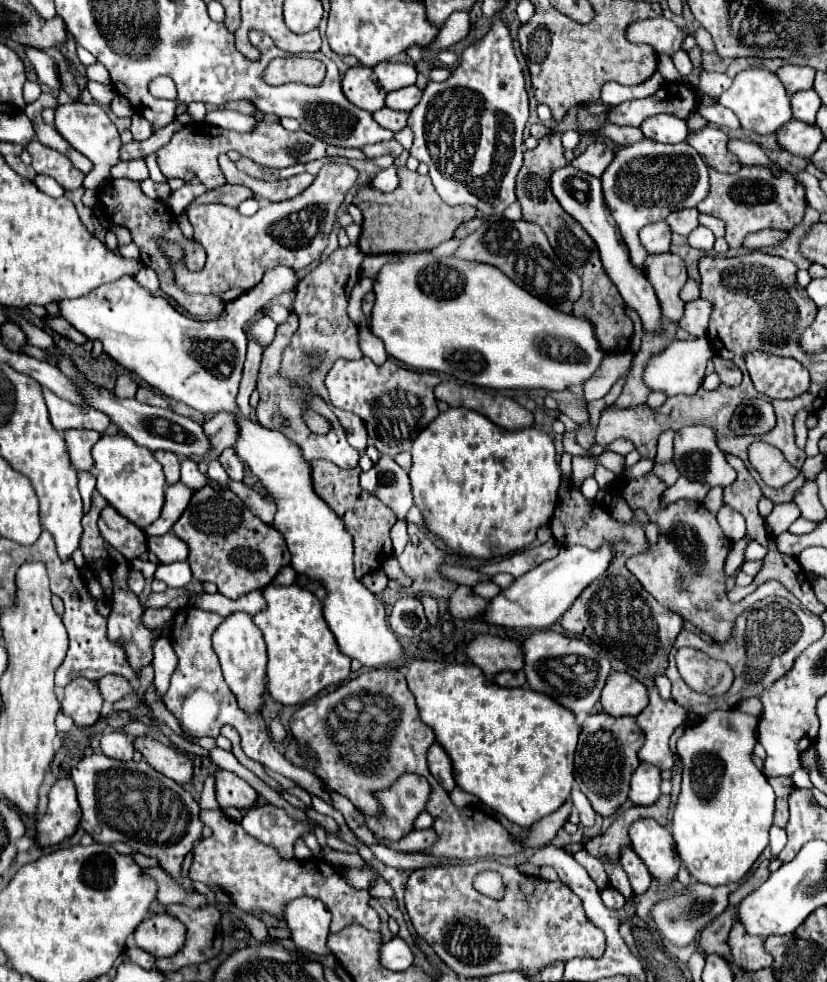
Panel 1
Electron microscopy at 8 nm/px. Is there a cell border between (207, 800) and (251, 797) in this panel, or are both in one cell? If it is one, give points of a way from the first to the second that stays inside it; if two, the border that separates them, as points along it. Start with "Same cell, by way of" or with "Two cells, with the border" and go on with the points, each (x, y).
Two cells, with the border (214, 774), (215, 790), (217, 791), (217, 802), (219, 802), (220, 808)

